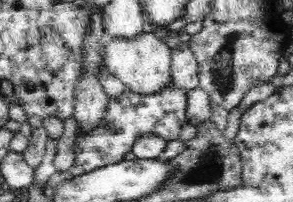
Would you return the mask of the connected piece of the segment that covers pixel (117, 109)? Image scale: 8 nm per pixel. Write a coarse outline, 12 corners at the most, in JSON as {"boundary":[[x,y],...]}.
{"boundary":[[187,90],[110,97],[100,125],[77,131],[78,177],[120,163],[144,134],[178,139]]}

